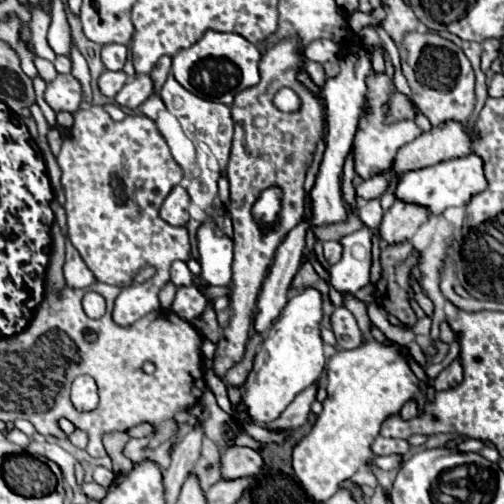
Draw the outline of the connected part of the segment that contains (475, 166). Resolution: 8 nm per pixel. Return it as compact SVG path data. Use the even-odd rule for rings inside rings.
M468 154L468 156L462 156L462 158L446 160L442 164L430 166L430 168L422 168L422 170L402 174L394 194L396 194L398 200L402 200L406 204L422 206L430 212L430 216L438 216L446 208L466 206L470 202L470 198L474 194L482 192L484 188L486 188L486 178L484 178L484 170L482 170L482 160L474 154Z

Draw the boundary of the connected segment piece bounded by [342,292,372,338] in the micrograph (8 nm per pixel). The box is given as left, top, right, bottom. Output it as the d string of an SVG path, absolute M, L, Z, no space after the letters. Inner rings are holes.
M342 292L342 300L344 300L344 306L354 314L358 326L360 326L360 332L362 332L362 338L370 338L370 330L372 330L372 322L368 318L368 304L358 300L354 294L348 294L348 292Z

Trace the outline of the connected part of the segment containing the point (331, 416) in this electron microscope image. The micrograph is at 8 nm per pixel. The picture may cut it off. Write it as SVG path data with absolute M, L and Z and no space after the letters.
M364 340L360 348L336 348L336 352L328 358L328 396L322 402L324 408L310 434L304 436L292 450L292 468L314 502L326 502L334 496L342 488L342 482L350 480L368 460L374 460L378 467L391 466L387 457L372 454L370 444L380 434L382 420L398 414L404 402L420 388L420 380L406 364L404 352L406 350L398 344L382 346L376 340Z

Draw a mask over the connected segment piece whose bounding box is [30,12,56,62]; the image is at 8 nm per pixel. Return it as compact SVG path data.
M34 12L30 28L32 28L32 42L34 42L34 48L36 48L36 54L52 62L56 58L56 54L48 46L48 40L46 40L48 26L50 26L50 16L44 14L44 12Z

